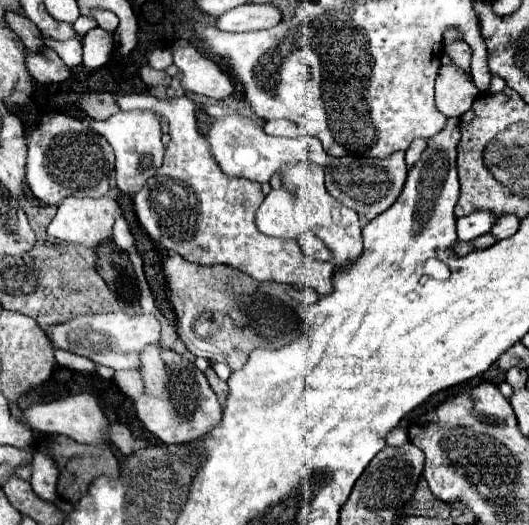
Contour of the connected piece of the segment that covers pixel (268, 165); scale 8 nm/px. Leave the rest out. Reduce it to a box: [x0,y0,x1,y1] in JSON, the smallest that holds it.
[207,116,327,184]

